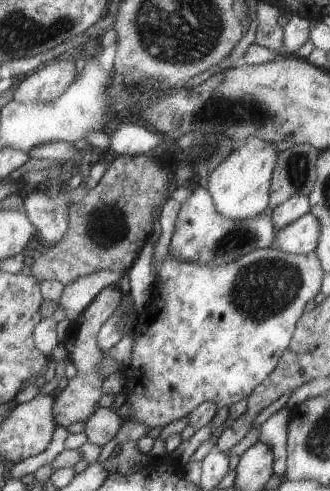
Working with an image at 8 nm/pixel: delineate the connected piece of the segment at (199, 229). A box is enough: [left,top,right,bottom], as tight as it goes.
[169,184,273,265]

